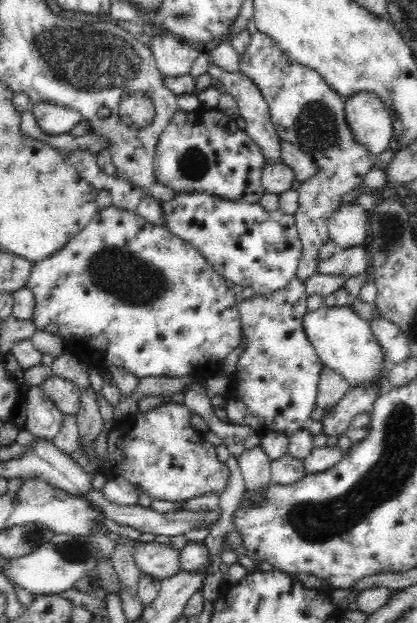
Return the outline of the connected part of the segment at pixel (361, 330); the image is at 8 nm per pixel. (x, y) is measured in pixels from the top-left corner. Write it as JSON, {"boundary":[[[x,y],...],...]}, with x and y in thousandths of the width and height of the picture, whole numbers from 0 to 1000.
{"boundary":[[[775,488],[753,499],[734,499],[724,507],[727,533],[755,559],[779,591],[820,602],[839,621],[890,618],[909,608],[918,579],[926,579],[914,555],[899,544],[887,518],[830,491],[784,491]]]}

